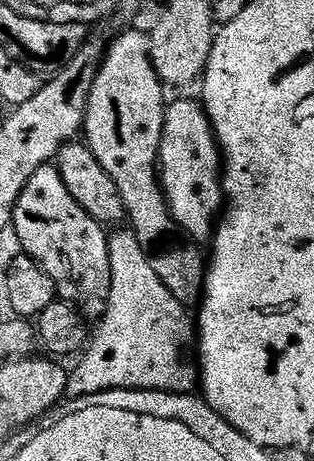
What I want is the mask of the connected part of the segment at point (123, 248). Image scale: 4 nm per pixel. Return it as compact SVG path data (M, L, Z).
M128 228L110 232L109 258L111 259L111 295L101 325L92 334L77 370L68 374L65 397L89 399L96 393L116 389L153 390L155 392L192 394L199 385L199 353L197 330L190 310L163 287L163 279L155 275L151 259L143 251L139 239Z

